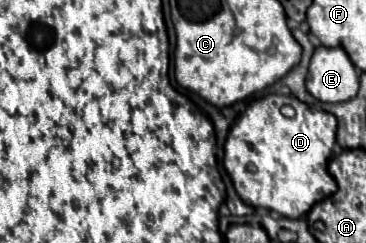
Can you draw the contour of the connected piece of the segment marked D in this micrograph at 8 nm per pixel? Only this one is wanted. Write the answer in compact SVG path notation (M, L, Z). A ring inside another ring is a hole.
M266 95L254 99L246 111L232 125L226 145L224 145L224 167L232 177L232 183L242 197L244 203L252 207L264 207L270 211L278 211L284 217L296 219L310 211L310 207L326 197L330 197L338 187L332 175L328 173L328 159L333 155L336 144L337 119L326 111L316 111L310 105L294 99L292 95ZM282 105L296 107L296 117L288 119L280 113Z

